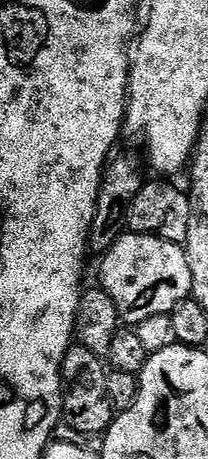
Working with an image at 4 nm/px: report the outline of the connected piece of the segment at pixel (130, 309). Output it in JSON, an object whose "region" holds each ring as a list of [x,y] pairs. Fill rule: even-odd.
{"region":[[[127,232],[116,240],[116,244],[107,254],[101,255],[102,282],[101,289],[116,304],[119,319],[127,327],[136,328],[141,322],[152,320],[154,316],[171,315],[181,302],[191,297],[192,272],[188,268],[185,249],[179,243],[165,242],[151,234]]]}

